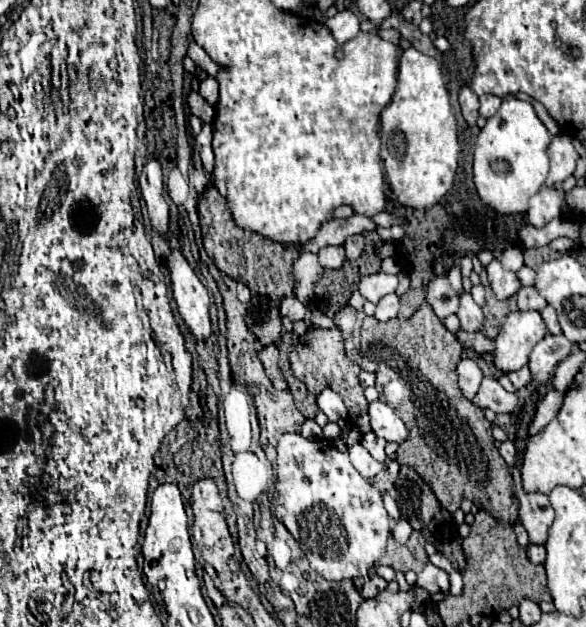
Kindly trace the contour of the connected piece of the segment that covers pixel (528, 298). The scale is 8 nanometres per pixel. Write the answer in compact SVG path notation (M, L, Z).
M521 288L517 292L519 310L537 310L541 312L547 306L547 300L535 288Z

